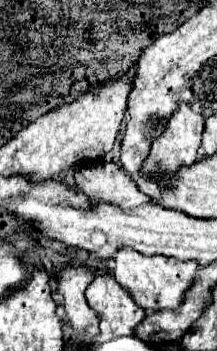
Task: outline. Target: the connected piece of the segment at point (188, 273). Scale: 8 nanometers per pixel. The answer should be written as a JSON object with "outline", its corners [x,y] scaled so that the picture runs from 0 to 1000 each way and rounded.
{"outline":[[[553,704],[525,726],[525,789],[562,818],[599,823],[608,852],[664,880],[664,886],[728,886],[728,880],[802,880],[839,863],[839,835],[876,818],[876,801],[903,783],[912,749],[894,744],[820,744],[802,732],[756,726],[645,726],[599,704]]]}

